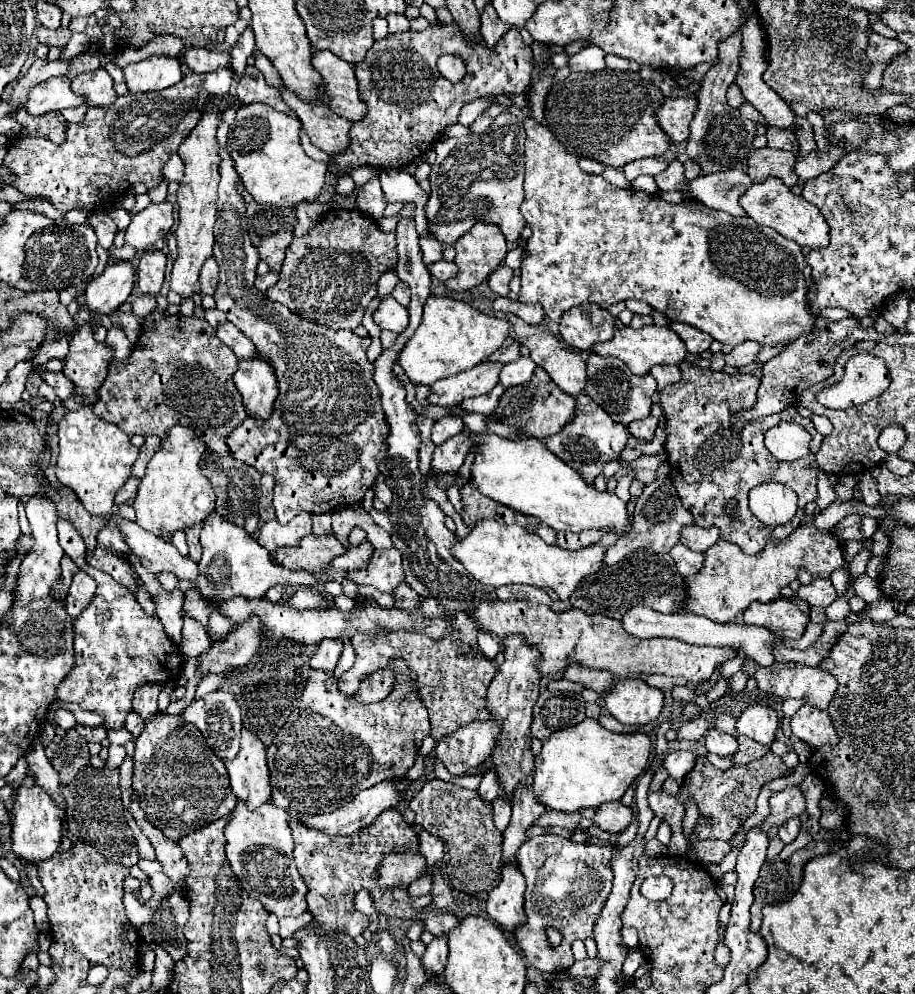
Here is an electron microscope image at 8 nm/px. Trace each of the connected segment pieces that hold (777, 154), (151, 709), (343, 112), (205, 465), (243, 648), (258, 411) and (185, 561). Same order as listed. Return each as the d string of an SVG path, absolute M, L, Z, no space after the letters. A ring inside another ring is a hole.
M770 147L754 149L748 159L748 175L754 183L766 177L778 177L792 187L798 181L798 175L794 175L794 161L796 155L790 151L778 151Z
M142 683L136 689L132 703L134 703L134 711L140 713L142 719L150 719L158 711L156 699L158 699L160 691L162 691L160 683Z
M316 51L312 65L322 75L320 93L326 105L340 117L358 121L366 113L366 105L360 101L354 67L344 59L338 59L332 51Z
M206 451L204 459L202 459L202 473L210 479L212 489L216 493L216 513L222 515L224 519L232 521L232 523L242 523L248 515L260 515L262 521L270 521L276 519L276 511L272 504L274 478L272 475L262 475L260 482L260 473L242 463L240 459L232 459L232 455L228 457L220 457L214 455L214 451ZM258 501L260 501L260 511L258 511Z
M246 619L242 627L236 627L224 643L214 643L200 659L200 673L222 673L246 665L262 643L262 623L258 619Z
M244 359L238 363L234 383L242 395L248 415L266 419L272 413L272 403L278 397L278 379L268 359Z
M108 515L106 525L108 529L118 529L124 535L124 541L130 547L130 553L138 555L140 563L150 573L170 571L178 579L196 581L198 565L190 557L182 557L170 541L156 539L156 535L150 535L146 529L138 527L136 521L124 519L122 515Z

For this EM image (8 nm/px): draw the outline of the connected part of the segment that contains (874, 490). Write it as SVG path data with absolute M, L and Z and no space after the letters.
M870 473L858 475L858 487L862 491L862 499L864 499L866 505L872 505L872 507L880 505L880 493L878 493L878 487L876 487Z

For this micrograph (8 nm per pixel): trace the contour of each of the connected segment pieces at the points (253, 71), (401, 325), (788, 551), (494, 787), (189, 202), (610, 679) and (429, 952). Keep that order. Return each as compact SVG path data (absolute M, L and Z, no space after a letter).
M248 67L246 69L244 77L240 79L240 83L236 87L236 97L244 105L248 105L248 103L266 103L266 105L274 107L280 113L294 115L292 109L280 97L280 93L266 83L262 71L258 71L256 67Z
M386 297L378 309L374 311L374 323L380 329L388 329L394 333L402 333L408 327L408 311L400 303L396 303L392 297Z
M800 525L790 537L778 541L770 539L766 547L756 553L744 553L736 543L726 543L720 539L714 547L706 551L704 567L698 575L686 577L688 583L688 603L686 611L704 615L716 623L728 623L746 611L752 601L770 603L780 597L780 591L790 585L800 569L806 569L814 579L830 577L830 573L846 563L844 545L832 531L820 531L812 525Z
M488 771L488 773L484 775L480 787L478 787L478 793L480 793L480 797L482 797L484 801L492 803L492 801L500 795L500 787L502 787L502 785L498 783L498 775L494 775L494 771Z
M210 97L210 103L206 103L206 111L202 111L202 119L190 131L190 135L180 145L178 153L186 163L184 177L180 179L180 189L176 193L178 199L178 227L176 227L176 239L178 239L178 257L174 261L174 269L170 275L170 289L178 293L182 299L188 299L196 293L200 293L200 267L206 259L212 257L212 245L214 245L214 221L216 221L216 199L218 199L218 139L216 131L220 127L220 107L218 97Z
M574 663L574 667L566 667L566 671L562 673L562 679L576 681L582 687L592 689L596 693L606 693L614 685L614 675L610 671L596 671L590 667L578 667L578 663Z
M438 935L422 955L422 963L428 975L440 975L448 957L448 935Z

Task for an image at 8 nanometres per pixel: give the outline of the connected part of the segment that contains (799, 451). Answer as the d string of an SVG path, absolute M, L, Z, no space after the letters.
M782 421L766 431L766 447L778 461L796 461L810 455L810 433L798 425Z

